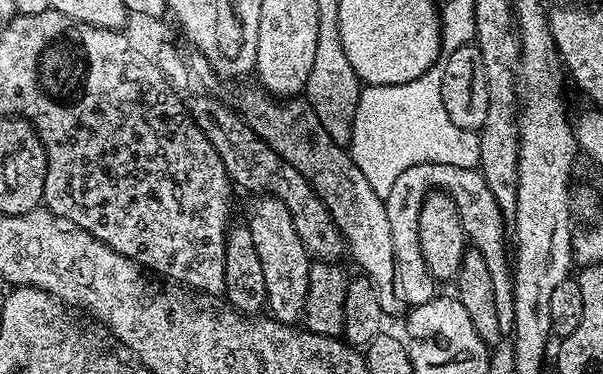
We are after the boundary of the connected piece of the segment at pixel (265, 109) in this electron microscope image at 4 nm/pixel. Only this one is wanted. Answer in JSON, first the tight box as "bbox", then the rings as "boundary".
{"bbox":[237,87,409,317],"boundary":[[[262,87],[247,88],[239,96],[237,111],[239,117],[244,120],[252,130],[259,135],[259,139],[273,149],[284,164],[291,164],[299,173],[307,179],[309,186],[321,198],[321,202],[329,210],[337,230],[343,235],[343,242],[349,256],[359,263],[358,271],[371,279],[371,284],[377,290],[377,302],[381,302],[381,310],[384,317],[406,317],[409,305],[405,302],[405,296],[400,292],[400,283],[397,282],[397,270],[395,269],[395,251],[393,250],[393,233],[389,231],[389,214],[385,214],[385,200],[369,186],[369,178],[357,170],[350,151],[344,145],[338,144],[321,126],[321,118],[313,110],[313,106],[303,98],[279,99],[269,92],[263,91]]]}

